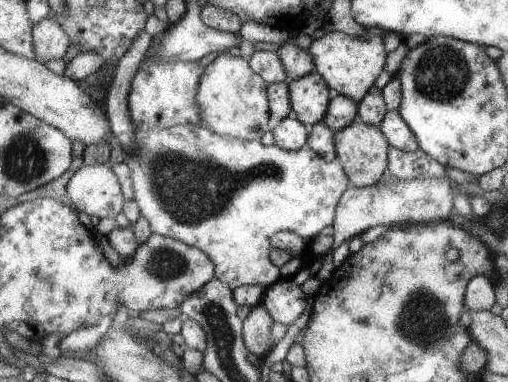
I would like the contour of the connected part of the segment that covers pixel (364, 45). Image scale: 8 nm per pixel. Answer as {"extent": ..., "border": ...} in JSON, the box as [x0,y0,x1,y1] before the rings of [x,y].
{"extent":[307,32,386,104],"border":[[[330,32],[322,38],[314,40],[307,49],[312,56],[315,71],[326,75],[326,83],[333,94],[343,95],[353,99],[357,104],[374,85],[374,79],[384,71],[386,51],[384,43],[368,41],[366,37],[353,37],[344,32]]]}

